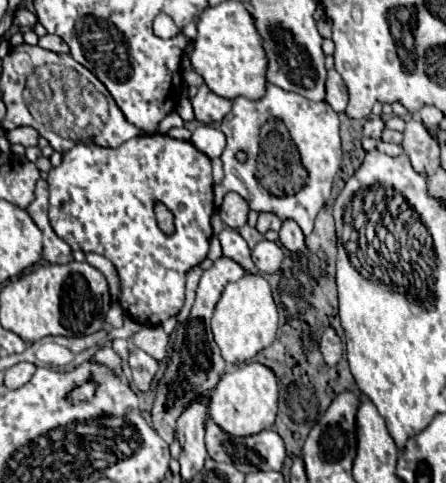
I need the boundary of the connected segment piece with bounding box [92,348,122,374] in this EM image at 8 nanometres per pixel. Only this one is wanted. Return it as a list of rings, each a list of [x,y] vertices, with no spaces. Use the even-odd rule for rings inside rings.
[[[100,348],[92,360],[100,362],[100,364],[106,364],[114,374],[122,374],[120,358],[118,358],[118,354],[112,348]]]

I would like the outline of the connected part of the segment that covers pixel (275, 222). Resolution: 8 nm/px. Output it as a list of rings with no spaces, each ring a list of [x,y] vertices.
[[[262,212],[260,216],[258,216],[258,224],[256,224],[256,230],[260,232],[260,234],[266,234],[268,230],[280,230],[280,226],[282,226],[282,220],[278,218],[278,216],[274,216],[274,214],[270,214],[270,212]]]

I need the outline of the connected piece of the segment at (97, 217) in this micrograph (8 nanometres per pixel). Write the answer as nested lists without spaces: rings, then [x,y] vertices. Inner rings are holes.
[[[144,134],[126,140],[118,148],[102,148],[94,142],[76,144],[64,154],[62,164],[48,172],[50,184],[50,224],[54,232],[72,248],[106,256],[120,274],[120,306],[134,320],[150,326],[178,316],[184,304],[186,272],[198,266],[208,254],[212,236],[210,218],[214,214],[214,184],[210,158],[194,148],[192,142],[176,140],[166,134]],[[154,202],[164,202],[176,222],[176,234],[166,236],[154,216]]]

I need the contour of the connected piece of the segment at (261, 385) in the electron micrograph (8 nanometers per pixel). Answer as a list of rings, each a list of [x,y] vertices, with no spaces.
[[[260,362],[242,364],[226,372],[210,400],[210,418],[232,436],[252,436],[274,426],[278,410],[278,376]]]

